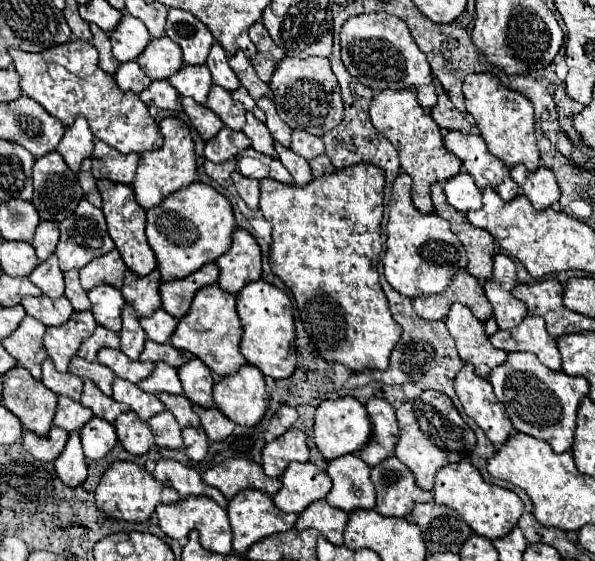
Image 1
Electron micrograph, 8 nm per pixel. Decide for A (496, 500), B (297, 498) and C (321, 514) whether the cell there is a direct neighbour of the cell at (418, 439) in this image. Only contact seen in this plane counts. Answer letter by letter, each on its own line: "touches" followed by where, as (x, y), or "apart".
A: touches (441, 467)
B: apart
C: apart

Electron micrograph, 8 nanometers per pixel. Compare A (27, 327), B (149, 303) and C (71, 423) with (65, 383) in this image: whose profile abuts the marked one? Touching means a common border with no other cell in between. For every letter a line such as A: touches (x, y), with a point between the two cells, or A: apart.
A: touches (41, 368)
B: apart
C: touches (68, 397)

